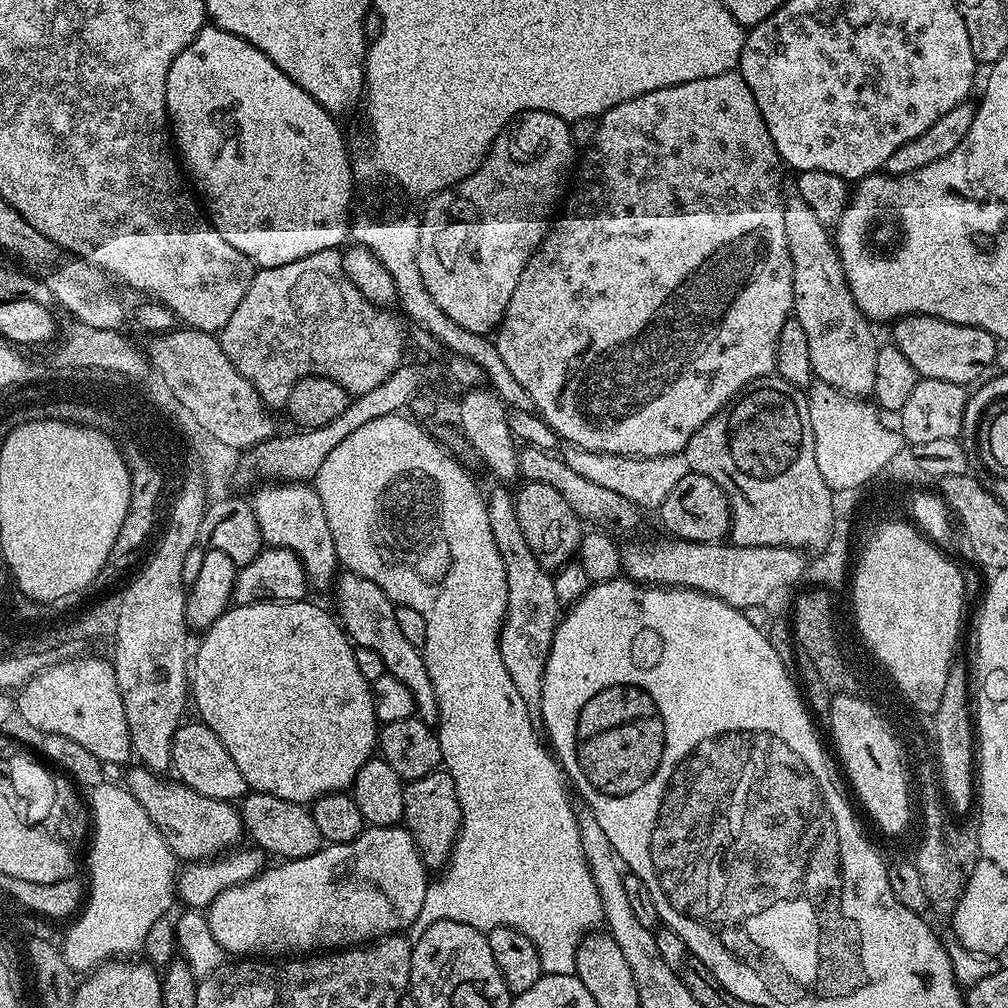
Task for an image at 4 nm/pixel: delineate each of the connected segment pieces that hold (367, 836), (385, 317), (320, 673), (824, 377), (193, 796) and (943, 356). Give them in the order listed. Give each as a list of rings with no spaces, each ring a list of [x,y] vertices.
[[[397,826],[394,828],[373,828],[365,827],[364,833],[350,842],[341,844],[325,843],[320,851],[310,854],[306,858],[297,860],[285,860],[276,862],[273,866],[265,867],[263,872],[238,886],[230,886],[230,890],[222,890],[218,898],[206,910],[206,917],[210,928],[210,933],[214,936],[218,946],[222,951],[232,958],[292,958],[297,954],[312,954],[317,950],[343,950],[345,948],[355,948],[361,944],[367,944],[373,940],[393,934],[403,933],[418,918],[418,910],[422,910],[422,902],[426,898],[426,890],[430,883],[429,869],[425,868],[424,860],[420,856],[420,851],[416,845],[416,840],[407,827]]]
[[[340,248],[318,250],[318,254],[298,258],[298,262],[286,262],[286,266],[274,266],[253,271],[252,281],[246,290],[246,298],[242,298],[242,302],[238,302],[238,310],[234,310],[234,314],[230,314],[230,322],[226,322],[226,326],[220,329],[218,339],[226,358],[230,358],[230,362],[234,362],[234,366],[249,380],[254,386],[254,390],[258,390],[258,394],[264,399],[264,403],[268,405],[269,409],[283,409],[290,398],[290,390],[294,390],[294,386],[299,380],[307,376],[330,378],[334,382],[338,382],[338,386],[342,386],[342,390],[346,390],[349,397],[355,398],[366,394],[368,390],[374,390],[376,386],[382,386],[382,382],[386,382],[396,373],[397,368],[401,367],[403,360],[400,359],[404,356],[404,340],[406,344],[406,328],[404,332],[403,326],[400,325],[401,317],[399,315],[396,317],[390,311],[392,310],[387,307],[372,304],[358,290],[351,278],[344,272],[344,258]]]
[[[305,598],[303,600],[265,600],[262,604],[236,604],[235,606],[229,607],[228,611],[215,620],[211,626],[206,629],[203,633],[204,636],[200,640],[200,645],[195,645],[194,648],[194,659],[190,664],[190,696],[194,701],[194,708],[196,704],[196,712],[199,719],[208,727],[210,730],[214,730],[214,734],[218,734],[218,742],[222,742],[224,747],[224,756],[227,759],[232,759],[234,767],[240,771],[240,776],[249,785],[247,786],[251,791],[254,792],[265,792],[266,794],[274,794],[274,798],[282,798],[286,802],[294,802],[295,804],[303,804],[305,806],[311,805],[312,801],[317,800],[320,796],[326,795],[327,792],[343,792],[351,789],[352,783],[356,781],[356,775],[358,770],[362,770],[362,766],[368,760],[373,759],[374,753],[378,748],[378,721],[374,714],[374,698],[372,697],[372,686],[371,683],[366,679],[362,678],[362,670],[358,670],[358,661],[354,658],[354,645],[348,638],[347,632],[340,627],[339,619],[331,611],[328,612],[324,608],[319,608],[316,604],[311,604],[311,599]]]
[[[797,194],[789,195],[784,201],[786,218],[786,244],[790,246],[790,262],[794,266],[794,319],[802,326],[806,334],[806,343],[810,345],[810,366],[813,377],[823,384],[847,392],[849,396],[868,398],[874,390],[874,358],[878,341],[872,333],[873,325],[868,317],[858,310],[848,288],[846,274],[842,270],[840,256],[836,253],[836,241],[833,233],[818,220],[814,211]]]
[[[135,767],[127,769],[129,770],[127,790],[140,803],[142,810],[150,814],[154,826],[158,826],[162,838],[166,838],[177,861],[211,860],[233,851],[245,839],[244,823],[240,817],[240,809],[235,803],[219,800],[216,796],[207,796],[206,793],[191,788],[188,785],[191,783],[177,782],[175,779],[164,780],[168,778],[150,771],[149,768]]]
[[[901,316],[891,328],[891,343],[906,354],[920,378],[942,378],[946,382],[968,386],[988,367],[991,369],[996,359],[998,341],[981,328],[962,326],[933,316]]]

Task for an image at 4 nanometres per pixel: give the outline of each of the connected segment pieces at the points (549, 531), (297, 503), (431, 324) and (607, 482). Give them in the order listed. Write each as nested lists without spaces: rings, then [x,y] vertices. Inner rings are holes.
[[[525,483],[523,487],[514,496],[518,526],[522,526],[522,534],[530,550],[534,550],[534,558],[538,558],[546,569],[559,570],[579,553],[582,522],[574,510],[570,510],[570,502],[566,502],[566,498],[562,498],[554,486]]]
[[[268,482],[272,484],[268,484],[265,488],[260,488],[257,490],[253,496],[250,496],[250,503],[253,508],[254,514],[257,516],[258,527],[261,531],[261,538],[263,543],[270,548],[285,548],[286,550],[290,550],[294,554],[298,554],[298,558],[302,562],[302,566],[306,570],[306,574],[308,575],[308,583],[311,585],[313,589],[316,588],[324,588],[333,583],[338,575],[338,561],[336,558],[336,551],[334,550],[334,538],[330,538],[330,525],[326,523],[326,510],[322,510],[322,498],[318,498],[318,494],[316,493],[315,487],[309,486],[304,482]]]
[[[425,283],[420,284],[420,292],[424,292],[424,296],[401,296],[397,299],[398,306],[404,310],[403,315],[412,320],[417,327],[422,327],[430,332],[434,338],[439,341],[443,349],[452,350],[457,357],[466,358],[474,361],[480,368],[484,370],[485,381],[489,384],[492,391],[499,397],[501,401],[508,407],[526,412],[534,412],[535,404],[530,394],[519,385],[518,380],[506,367],[506,362],[498,353],[495,341],[488,336],[474,334],[462,326],[458,326],[452,318],[447,317],[438,309],[438,304],[430,298],[430,292],[425,288]]]
[[[565,445],[562,450],[562,459],[570,470],[603,486],[606,490],[614,490],[628,501],[632,501],[642,510],[659,509],[666,496],[674,490],[674,486],[691,471],[689,459],[681,453],[666,456],[620,456],[602,454],[601,452],[586,451],[572,445]],[[564,450],[564,452],[563,452]]]

